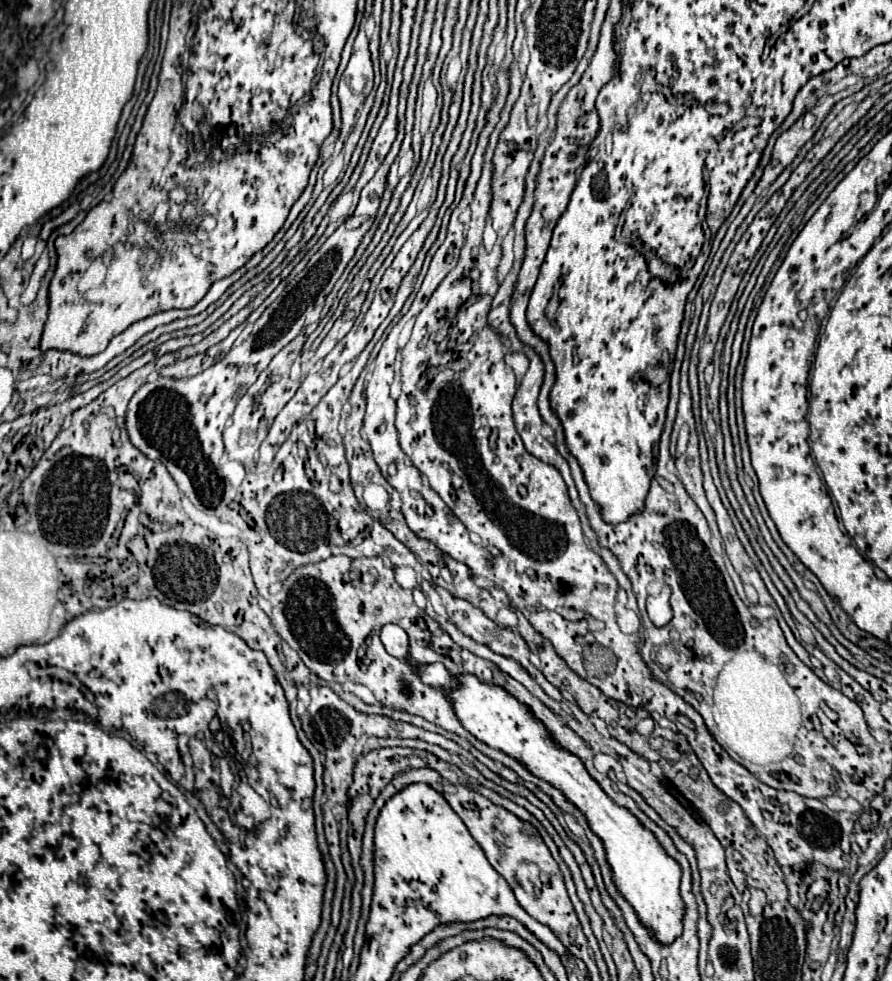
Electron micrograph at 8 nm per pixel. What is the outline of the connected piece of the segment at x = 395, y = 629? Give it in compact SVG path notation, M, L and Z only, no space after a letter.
M396 624L383 626L380 639L386 651L396 658L407 658L409 652L409 640L406 632Z

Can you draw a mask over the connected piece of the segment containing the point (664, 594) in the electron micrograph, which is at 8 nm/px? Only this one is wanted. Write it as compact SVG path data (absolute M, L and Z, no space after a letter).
M664 584L658 596L648 596L646 610L654 626L662 628L672 620L672 606L670 606L670 588Z

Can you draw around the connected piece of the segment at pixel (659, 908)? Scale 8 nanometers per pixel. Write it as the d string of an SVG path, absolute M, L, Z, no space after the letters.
M439 662L420 668L420 678L424 684L447 689L444 692L452 702L456 718L474 738L516 758L536 778L558 788L564 798L582 812L590 830L604 842L606 860L610 864L616 890L634 908L640 924L652 934L652 938L662 946L670 946L682 934L682 916L686 910L680 896L682 868L672 856L666 854L656 836L646 830L628 808L614 804L600 788L600 784L588 774L582 760L558 746L546 726L534 718L530 708L518 702L504 688L482 682L472 674L454 677Z

